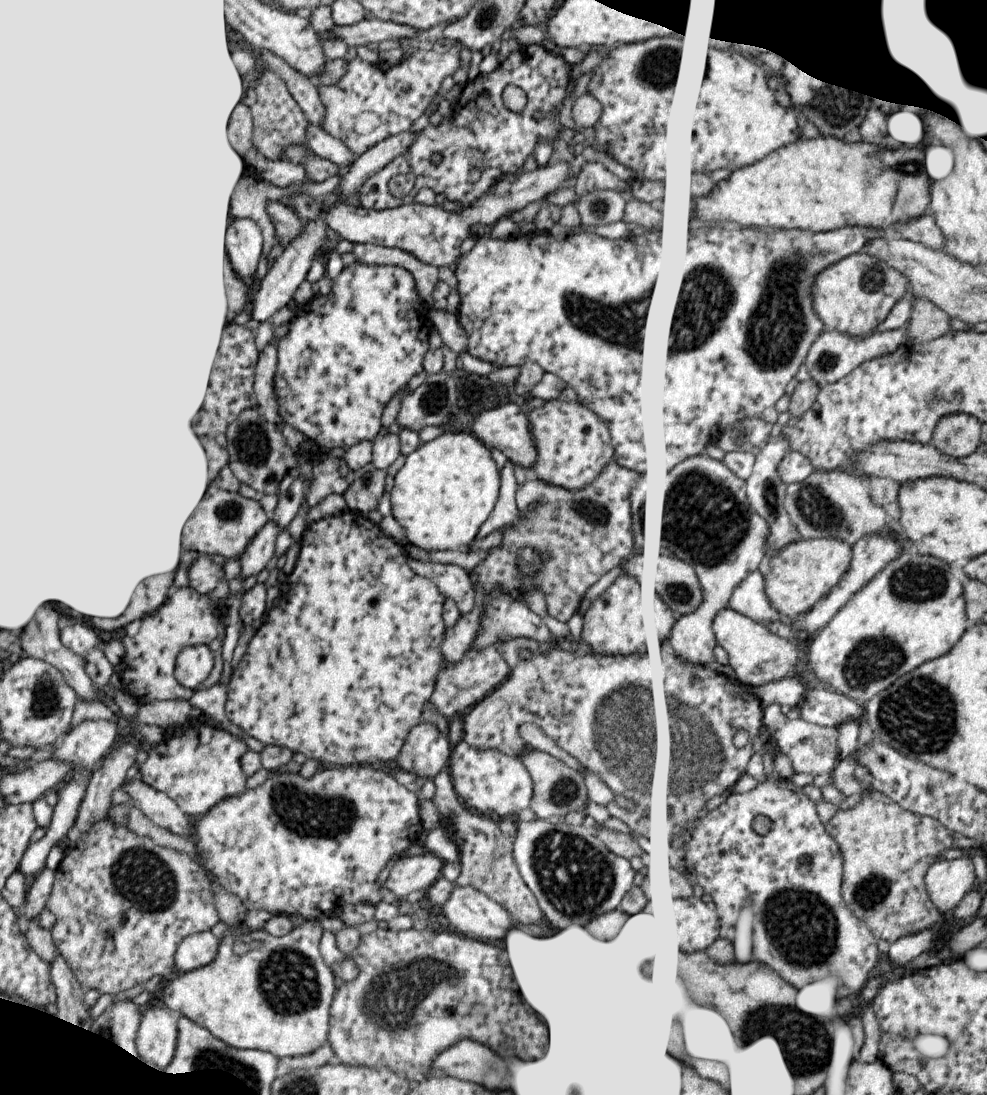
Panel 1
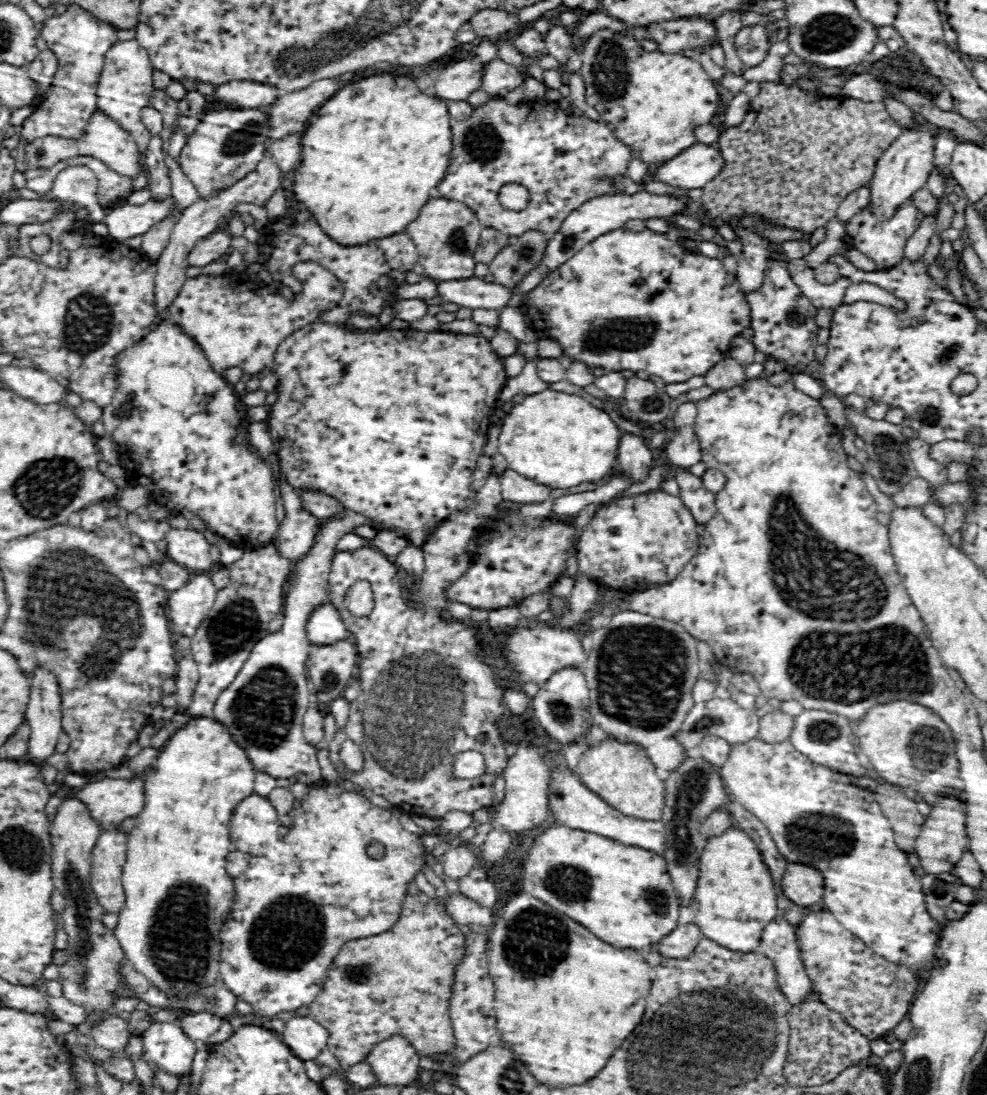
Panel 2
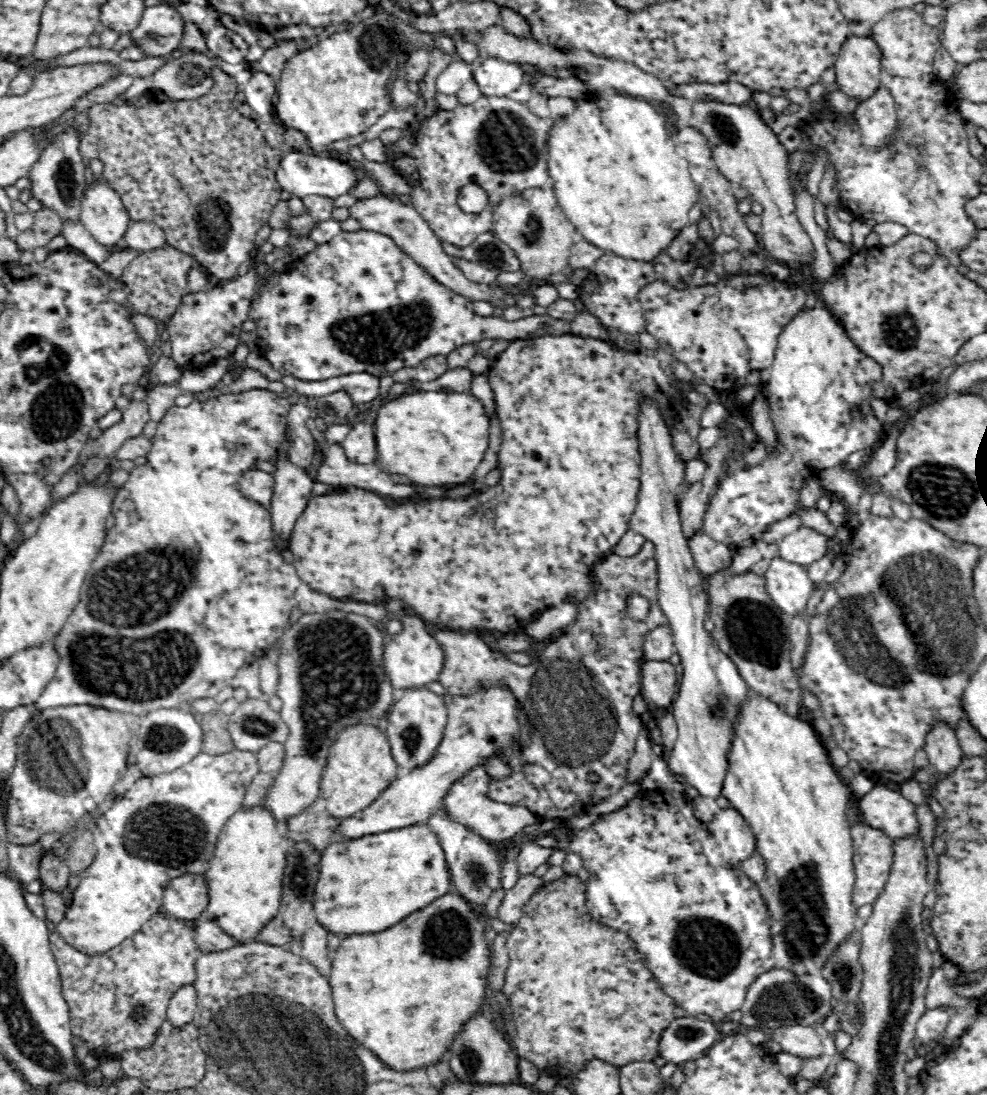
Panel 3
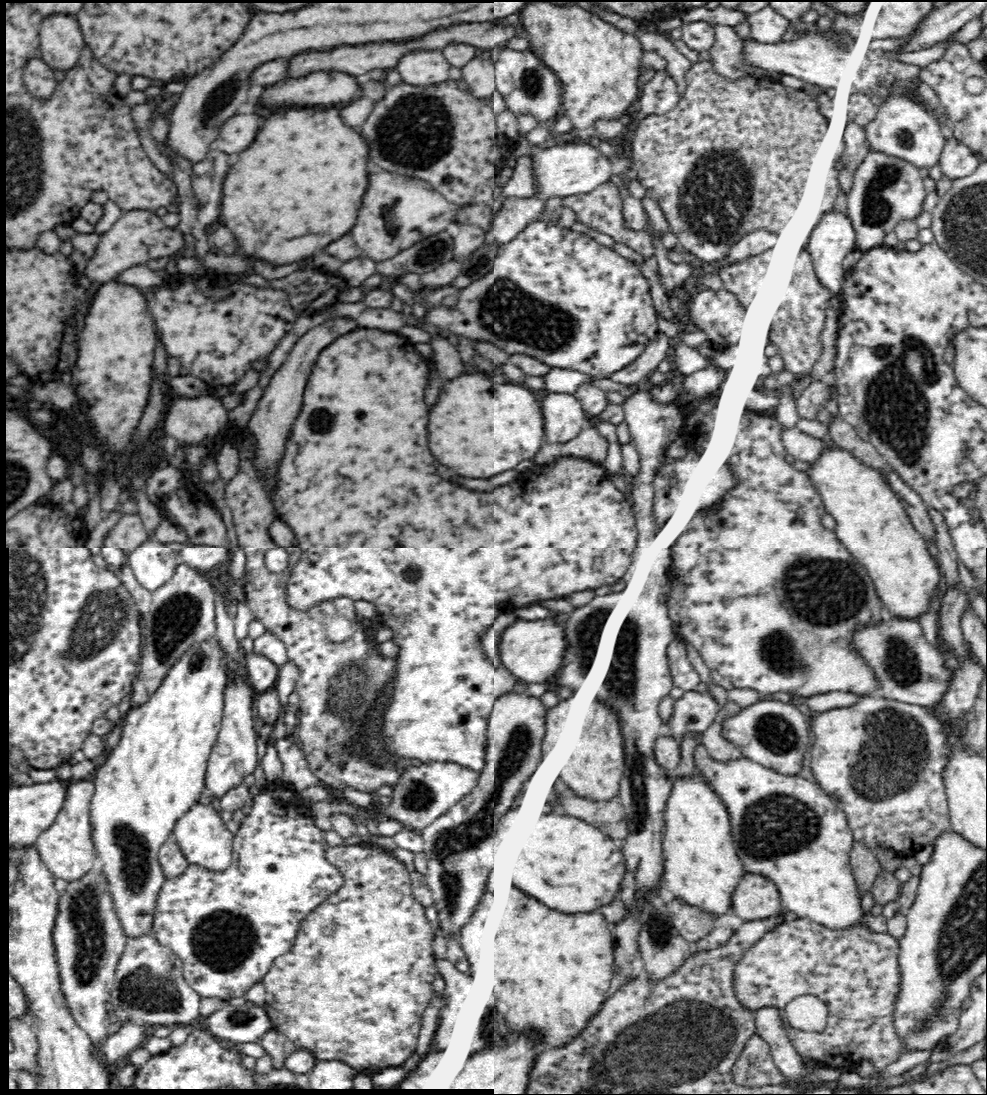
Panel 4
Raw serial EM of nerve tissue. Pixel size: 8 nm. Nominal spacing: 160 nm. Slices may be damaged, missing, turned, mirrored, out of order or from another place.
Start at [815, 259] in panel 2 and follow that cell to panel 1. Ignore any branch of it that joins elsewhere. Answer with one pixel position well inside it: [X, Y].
[324, 145]

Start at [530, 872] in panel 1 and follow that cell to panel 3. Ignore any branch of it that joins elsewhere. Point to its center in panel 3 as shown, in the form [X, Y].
[712, 691]

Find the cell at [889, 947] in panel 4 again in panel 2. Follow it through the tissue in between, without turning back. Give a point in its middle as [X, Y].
[873, 995]

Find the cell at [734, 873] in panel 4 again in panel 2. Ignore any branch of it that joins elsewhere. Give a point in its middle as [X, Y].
[734, 898]

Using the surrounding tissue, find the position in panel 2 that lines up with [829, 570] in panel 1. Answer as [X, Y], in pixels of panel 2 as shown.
[632, 810]

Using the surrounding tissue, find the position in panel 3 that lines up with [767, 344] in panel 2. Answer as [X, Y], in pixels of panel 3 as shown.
[219, 344]

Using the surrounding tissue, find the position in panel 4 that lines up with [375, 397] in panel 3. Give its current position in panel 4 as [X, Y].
[549, 387]

